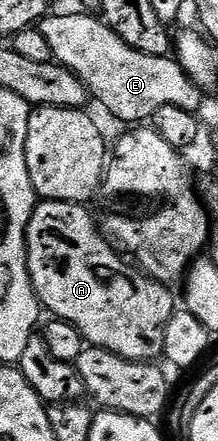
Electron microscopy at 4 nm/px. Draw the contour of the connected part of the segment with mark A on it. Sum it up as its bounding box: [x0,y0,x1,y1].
[28,200,178,361]

